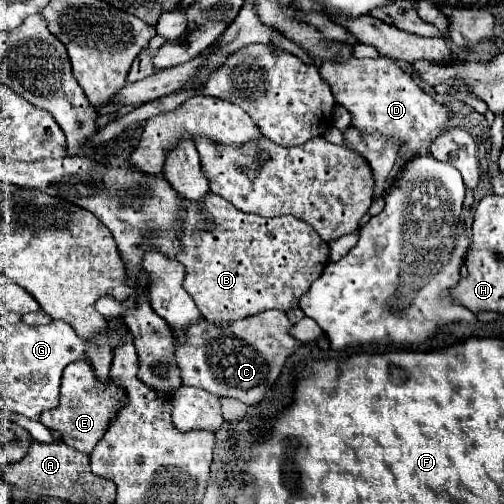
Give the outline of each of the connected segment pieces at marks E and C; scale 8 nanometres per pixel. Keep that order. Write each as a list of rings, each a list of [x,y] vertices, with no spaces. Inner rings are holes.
[[[81,359],[65,367],[65,373],[61,379],[61,403],[57,409],[41,413],[39,421],[49,429],[59,431],[63,435],[63,441],[69,447],[75,447],[83,453],[91,453],[95,445],[101,441],[101,437],[105,435],[107,425],[117,417],[117,411],[123,405],[125,405],[125,393],[111,383],[103,385],[93,375],[91,365],[85,359]]]
[[[263,311],[255,317],[237,319],[233,323],[209,323],[205,319],[197,321],[197,325],[189,325],[189,333],[185,333],[185,341],[175,339],[175,361],[179,365],[179,377],[183,385],[201,387],[219,397],[233,397],[247,405],[259,403],[271,385],[277,381],[283,361],[293,353],[299,345],[291,335],[289,329],[293,323],[287,319],[285,311]]]

